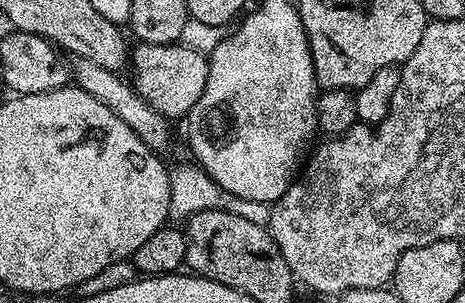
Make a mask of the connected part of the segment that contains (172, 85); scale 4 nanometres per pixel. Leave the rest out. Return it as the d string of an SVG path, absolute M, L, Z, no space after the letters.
M138 43L131 52L131 67L137 71L135 87L137 93L159 114L170 118L185 118L195 102L203 96L209 77L209 62L206 53L196 52L181 43Z

